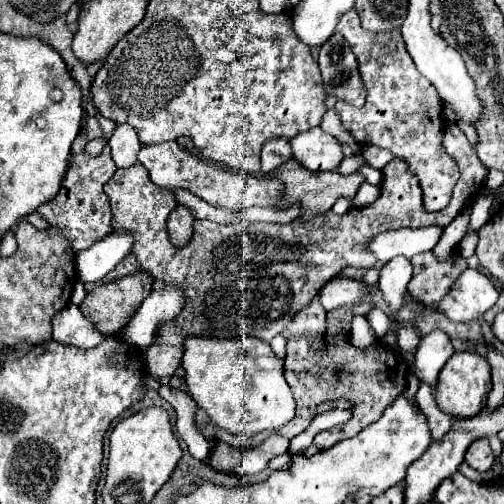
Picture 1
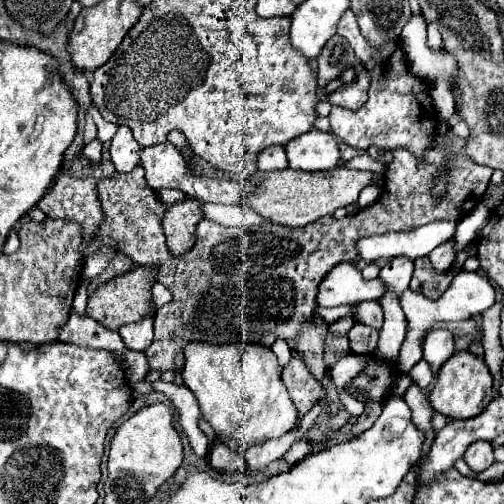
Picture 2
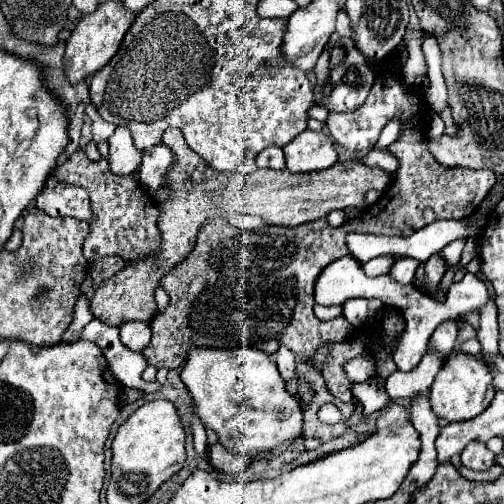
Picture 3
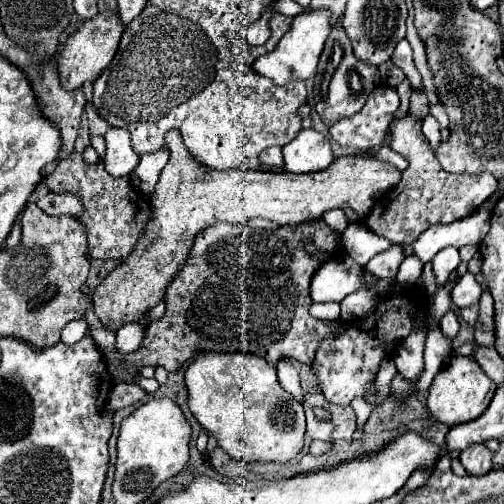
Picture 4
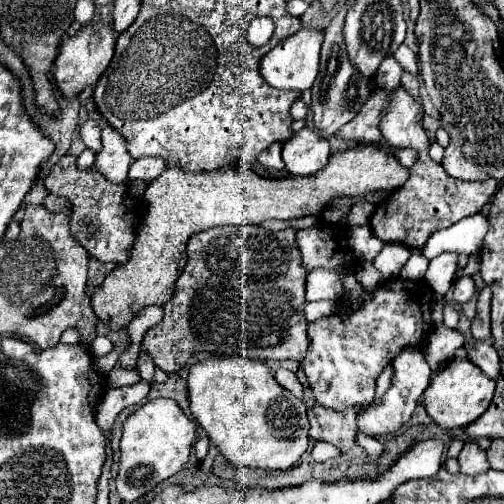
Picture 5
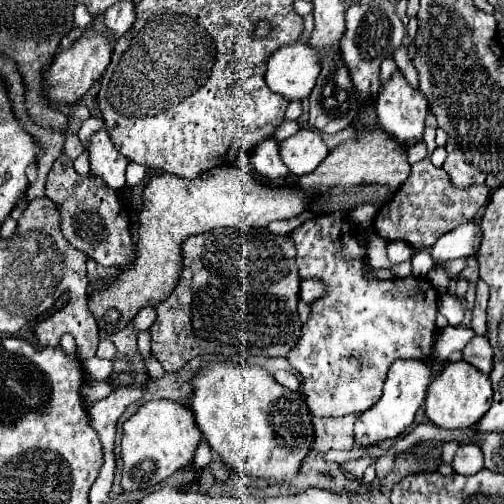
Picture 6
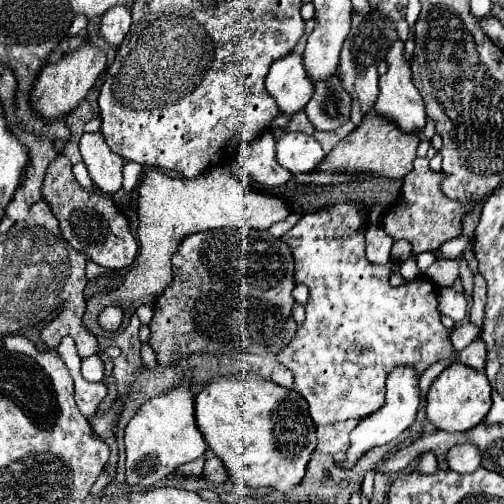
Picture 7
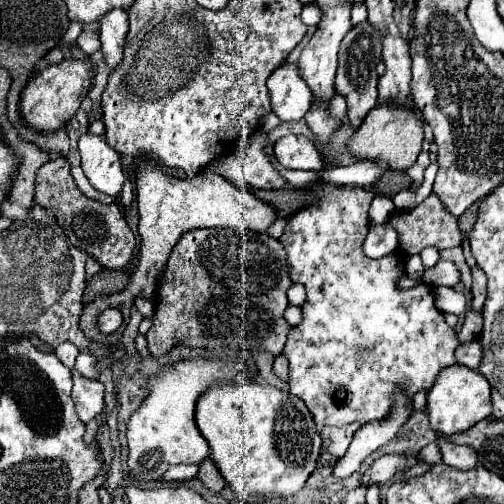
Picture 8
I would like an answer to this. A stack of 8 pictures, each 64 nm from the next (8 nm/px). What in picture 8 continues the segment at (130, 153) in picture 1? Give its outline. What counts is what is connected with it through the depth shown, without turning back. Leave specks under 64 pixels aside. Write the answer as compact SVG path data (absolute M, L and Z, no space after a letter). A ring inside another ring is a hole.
M84 134L78 140L78 150L82 156L82 170L88 182L104 194L116 196L124 184L124 172L120 164L120 156L102 136Z

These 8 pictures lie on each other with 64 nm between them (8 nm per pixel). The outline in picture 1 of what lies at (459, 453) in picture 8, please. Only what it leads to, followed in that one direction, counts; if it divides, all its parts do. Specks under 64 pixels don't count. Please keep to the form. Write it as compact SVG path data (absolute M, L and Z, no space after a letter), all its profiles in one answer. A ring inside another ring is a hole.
M480 438L476 442L470 444L468 452L466 452L466 462L468 466L472 466L474 470L478 472L488 472L494 464L494 454L490 450L490 444L488 444L488 438Z

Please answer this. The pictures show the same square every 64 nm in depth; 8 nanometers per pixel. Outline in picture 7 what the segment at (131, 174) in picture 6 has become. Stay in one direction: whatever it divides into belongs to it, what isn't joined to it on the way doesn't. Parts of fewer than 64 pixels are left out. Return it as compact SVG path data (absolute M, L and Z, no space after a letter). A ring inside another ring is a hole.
M128 162L124 166L124 192L130 194L130 190L134 190L134 186L138 184L140 180L140 174L142 174L142 166L136 164L136 162Z

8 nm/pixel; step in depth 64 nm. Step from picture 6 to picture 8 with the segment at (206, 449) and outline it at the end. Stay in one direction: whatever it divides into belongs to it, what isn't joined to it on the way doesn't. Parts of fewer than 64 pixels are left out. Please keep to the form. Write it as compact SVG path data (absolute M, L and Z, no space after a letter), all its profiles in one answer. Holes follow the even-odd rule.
M180 464L180 466L172 466L162 478L164 480L178 480L178 482L182 482L182 480L194 478L196 472L198 472L196 464Z

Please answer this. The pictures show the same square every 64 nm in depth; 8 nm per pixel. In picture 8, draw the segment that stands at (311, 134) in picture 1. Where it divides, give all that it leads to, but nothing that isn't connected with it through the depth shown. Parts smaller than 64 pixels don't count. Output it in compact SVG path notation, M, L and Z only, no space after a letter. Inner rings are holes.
M288 134L274 144L274 152L278 162L284 168L292 168L292 170L320 170L322 168L322 156L316 144L306 136Z

